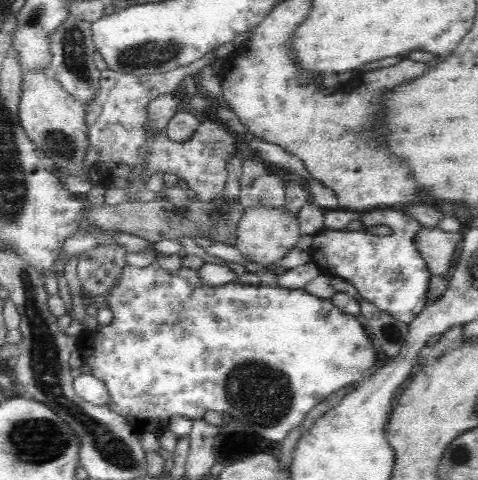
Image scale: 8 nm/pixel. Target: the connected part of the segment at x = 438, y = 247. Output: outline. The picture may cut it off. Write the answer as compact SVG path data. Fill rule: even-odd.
M439 227L423 228L415 238L420 256L426 261L431 275L442 277L448 274L460 241L462 241L460 234L452 234Z

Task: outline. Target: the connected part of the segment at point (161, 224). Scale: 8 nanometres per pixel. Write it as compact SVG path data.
M223 192L216 194L210 202L204 202L197 196L188 198L184 208L174 206L167 197L162 196L154 201L128 203L125 201L117 205L93 205L86 213L86 220L100 226L102 230L119 230L139 236L150 242L161 240L179 241L180 238L192 238L205 244L223 242L235 246L237 241L237 228L246 208L235 200L229 200Z

